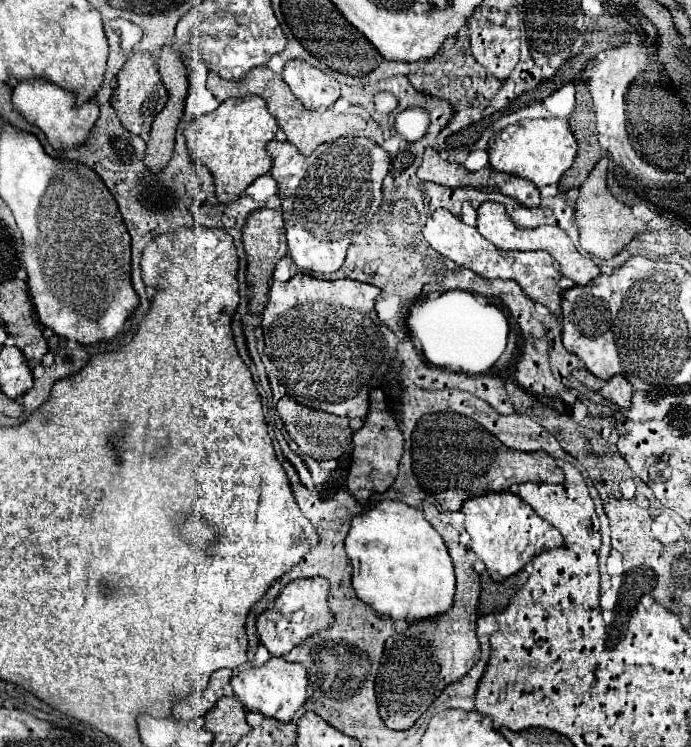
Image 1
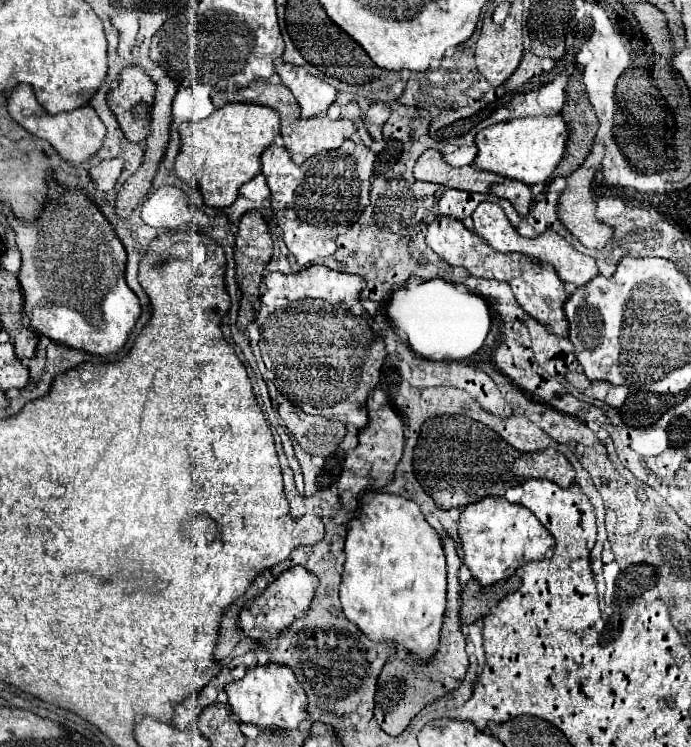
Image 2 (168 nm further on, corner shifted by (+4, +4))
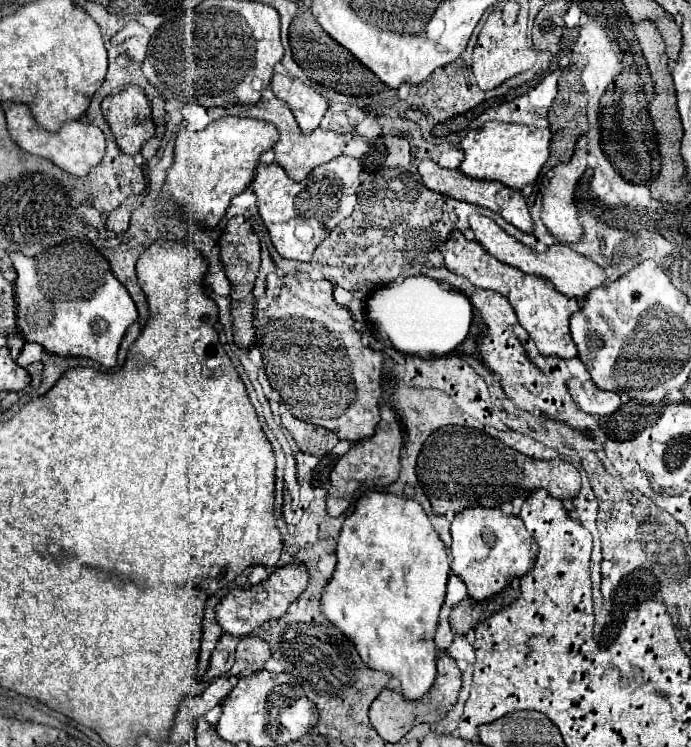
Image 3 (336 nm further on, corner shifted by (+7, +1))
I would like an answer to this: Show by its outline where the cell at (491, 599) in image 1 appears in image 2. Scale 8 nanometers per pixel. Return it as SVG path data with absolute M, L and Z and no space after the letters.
M470 579L468 585L462 589L460 621L464 625L476 623L486 613L490 613L490 609L494 609L494 605L498 605L498 601L502 601L510 591L512 591L510 579L500 581L500 583L492 585L492 587L482 587L474 579Z

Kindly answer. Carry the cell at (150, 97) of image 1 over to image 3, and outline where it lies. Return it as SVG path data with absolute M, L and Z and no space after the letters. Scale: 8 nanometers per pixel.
M129 84L119 94L107 96L101 108L121 152L125 154L139 154L143 142L155 134L149 100L137 84Z

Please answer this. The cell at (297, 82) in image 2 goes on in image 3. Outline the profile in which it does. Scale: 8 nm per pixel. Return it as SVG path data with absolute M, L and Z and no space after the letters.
M279 72L273 74L271 88L277 98L289 104L303 134L309 134L319 126L329 102L319 90L301 82L299 78L291 78Z

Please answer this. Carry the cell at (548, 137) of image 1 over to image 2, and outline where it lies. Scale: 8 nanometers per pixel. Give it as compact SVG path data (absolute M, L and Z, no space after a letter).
M560 115L556 117L520 117L504 123L490 125L476 135L478 155L474 167L482 171L492 171L502 177L522 181L526 185L546 183L556 169L562 153L566 149L566 123Z

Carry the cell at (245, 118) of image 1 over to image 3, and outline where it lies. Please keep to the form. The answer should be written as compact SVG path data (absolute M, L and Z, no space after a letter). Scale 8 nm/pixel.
M225 116L201 132L181 130L175 142L175 160L167 170L163 196L181 202L191 216L215 228L225 216L233 196L241 194L255 178L259 156L277 142L277 128L265 120Z

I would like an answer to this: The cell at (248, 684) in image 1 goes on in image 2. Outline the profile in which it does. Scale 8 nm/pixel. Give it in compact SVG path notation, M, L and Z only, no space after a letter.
M268 663L248 669L240 681L232 681L230 685L226 685L224 691L228 695L228 709L238 717L238 721L252 723L264 731L270 727L286 731L296 729L298 723L308 717L308 697L286 665Z

